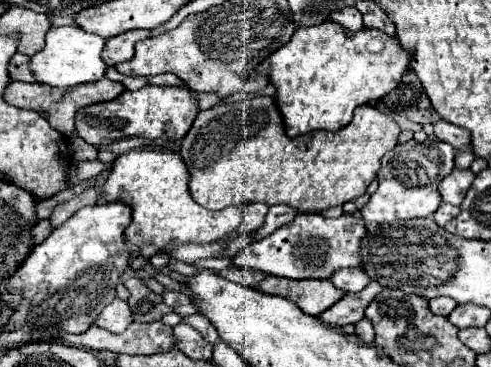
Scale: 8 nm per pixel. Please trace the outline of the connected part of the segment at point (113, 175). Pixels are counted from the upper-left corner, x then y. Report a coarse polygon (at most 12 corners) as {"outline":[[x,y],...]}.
{"outline":[[180,153],[120,155],[104,197],[126,201],[126,239],[156,247],[228,237],[246,205],[210,211]]}

